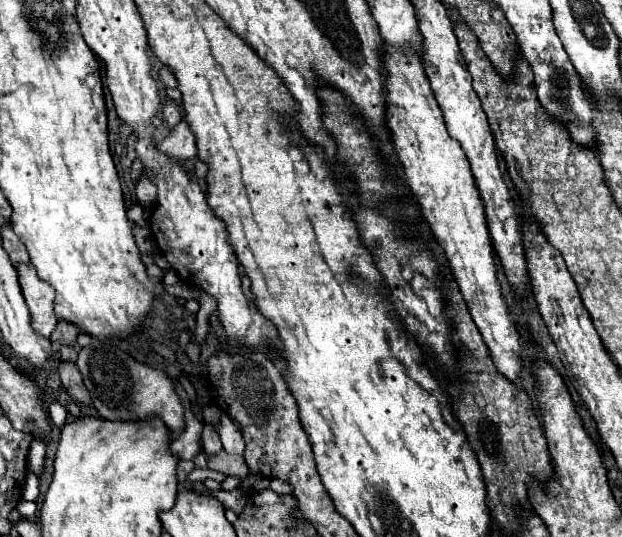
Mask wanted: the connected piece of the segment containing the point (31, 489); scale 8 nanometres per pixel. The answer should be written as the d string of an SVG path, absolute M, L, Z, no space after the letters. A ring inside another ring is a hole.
M30 470L27 471L25 486L23 486L23 499L35 501L39 495L39 479Z

